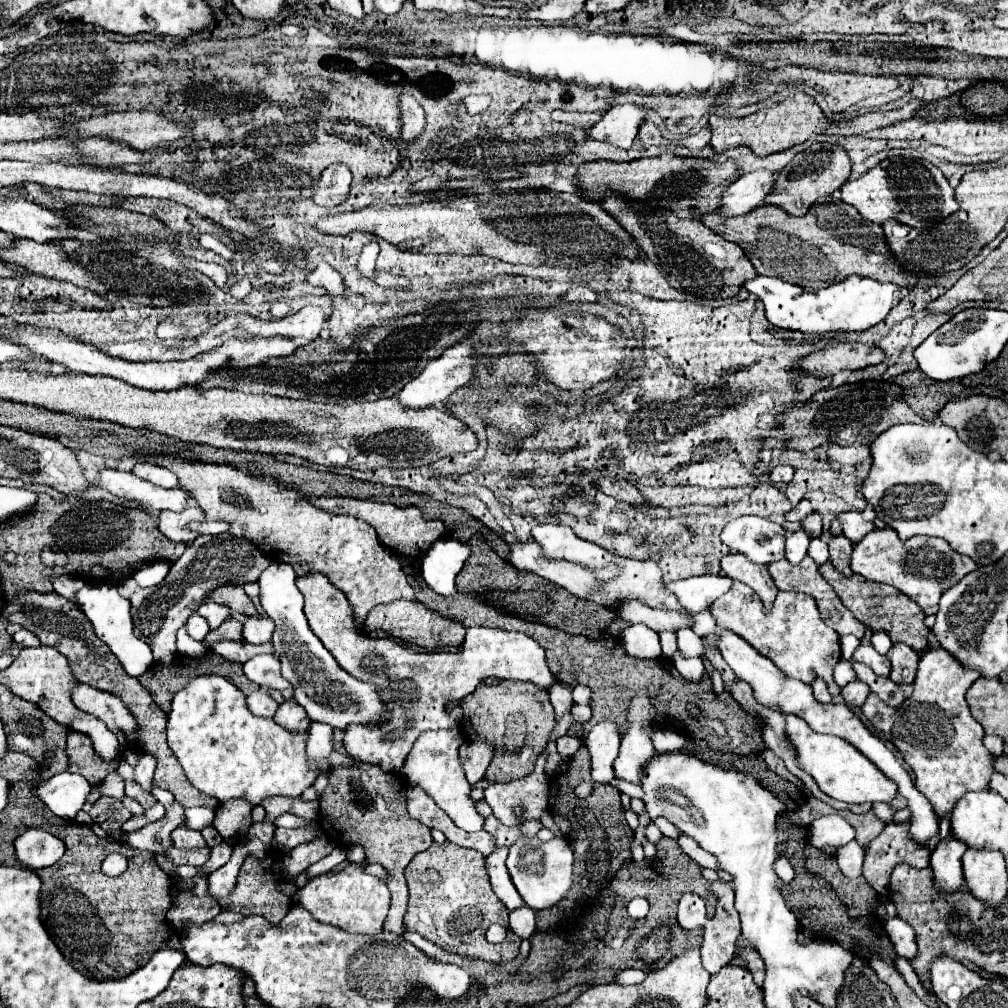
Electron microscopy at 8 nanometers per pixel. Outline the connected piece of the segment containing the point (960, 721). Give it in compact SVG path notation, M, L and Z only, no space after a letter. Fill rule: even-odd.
M936 649L920 657L914 691L900 707L886 707L876 695L870 695L862 705L864 717L896 745L912 767L918 791L930 799L938 817L950 815L964 793L990 789L994 755L984 745L980 749L984 729L972 719L964 701L968 687L978 677L978 671L966 671L950 653Z

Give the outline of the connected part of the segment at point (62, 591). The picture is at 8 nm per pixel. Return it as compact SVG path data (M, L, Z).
M60 575L54 579L54 591L70 601L76 601L76 591L80 591L80 587L84 587L84 581L80 577Z

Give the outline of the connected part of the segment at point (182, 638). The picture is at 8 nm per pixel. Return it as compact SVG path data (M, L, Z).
M182 627L180 631L178 631L178 653L182 653L182 655L186 655L186 657L192 657L192 659L202 659L202 657L206 657L206 653L208 653L208 649L200 643L200 641L194 641L188 633L186 633L186 629Z

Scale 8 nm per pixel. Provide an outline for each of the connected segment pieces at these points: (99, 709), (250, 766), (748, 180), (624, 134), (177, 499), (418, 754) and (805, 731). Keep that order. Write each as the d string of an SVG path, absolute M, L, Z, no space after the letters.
M78 683L76 687L72 687L72 703L80 711L92 713L100 721L104 721L108 729L118 735L122 745L128 747L128 743L134 739L132 735L136 729L136 721L116 695Z
M202 675L192 679L172 699L172 711L168 713L166 727L168 747L180 761L188 781L202 793L228 801L234 797L246 799L252 805L260 805L268 797L298 797L316 781L316 767L306 759L308 733L296 733L280 727L272 717L254 717L246 707L244 693L224 677Z
M760 169L760 171L742 175L740 179L728 185L718 211L724 215L732 215L732 217L752 211L764 201L768 191L772 191L776 183L776 175L778 173L772 173L768 169Z
M634 103L616 105L608 109L602 119L590 129L590 137L598 141L608 141L620 149L630 149L644 121L644 113L644 107L638 107Z
M106 469L106 471L100 473L98 485L108 489L116 497L140 503L144 509L182 511L182 509L186 509L188 499L192 499L180 487L176 487L176 489L160 489L160 487L148 483L148 481L138 479L132 473L112 471L112 469Z
M456 729L450 731L424 731L408 753L408 759L400 773L408 781L408 785L422 787L436 805L450 815L450 819L464 831L480 831L484 825L484 817L478 815L474 801L470 799L470 783L464 777L460 759L458 759L458 747L464 743L464 739L458 735Z
M786 715L786 737L794 745L796 761L800 765L800 769L810 773L826 795L830 795L838 801L846 801L846 803L866 803L866 801L888 803L896 797L896 785L890 779L886 779L876 769L876 765L872 765L848 741L834 737L834 735L816 733L808 727L808 723L804 719L800 719L796 715Z

